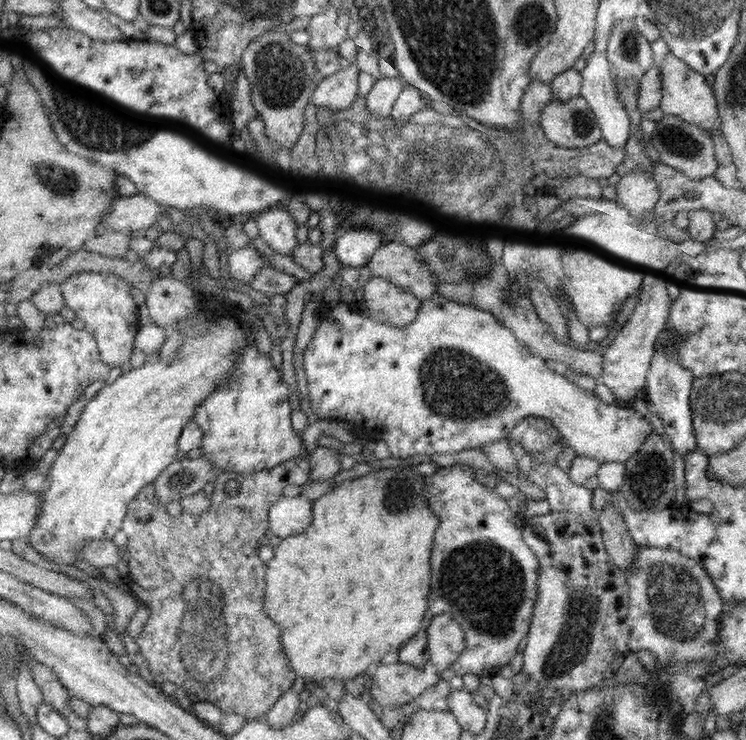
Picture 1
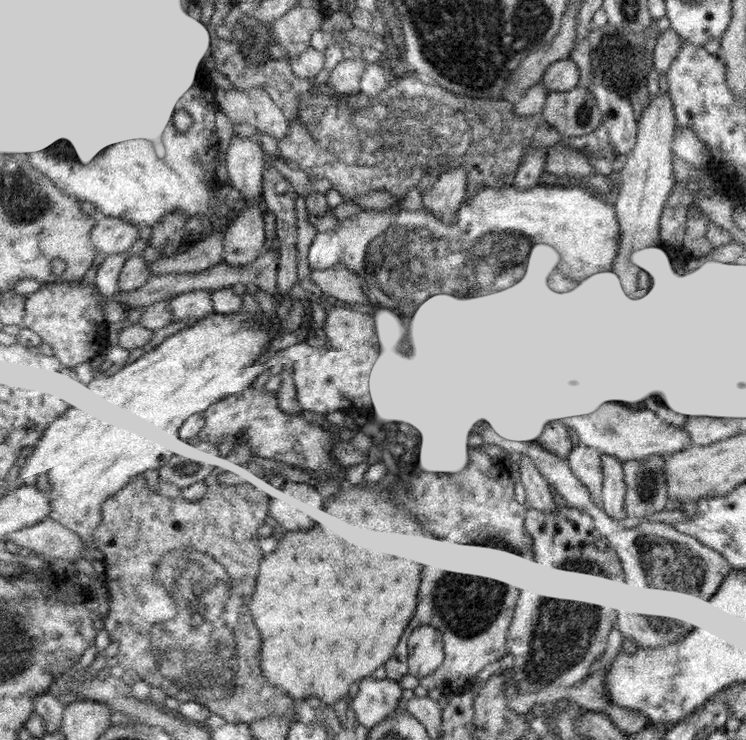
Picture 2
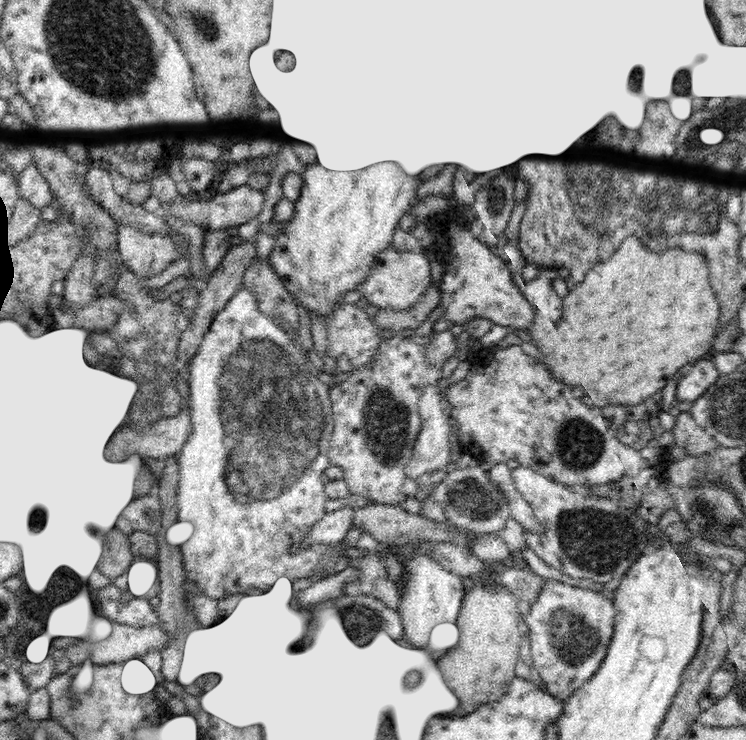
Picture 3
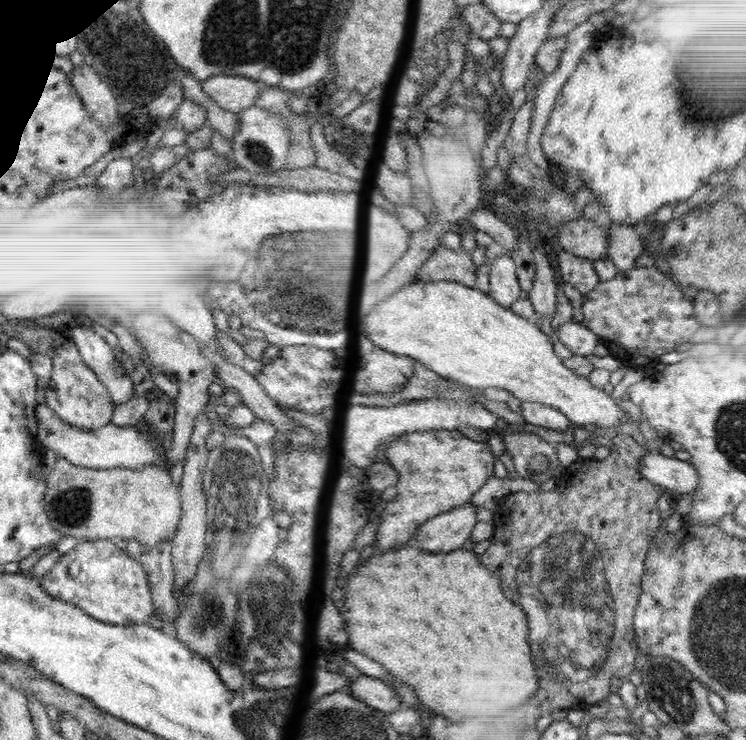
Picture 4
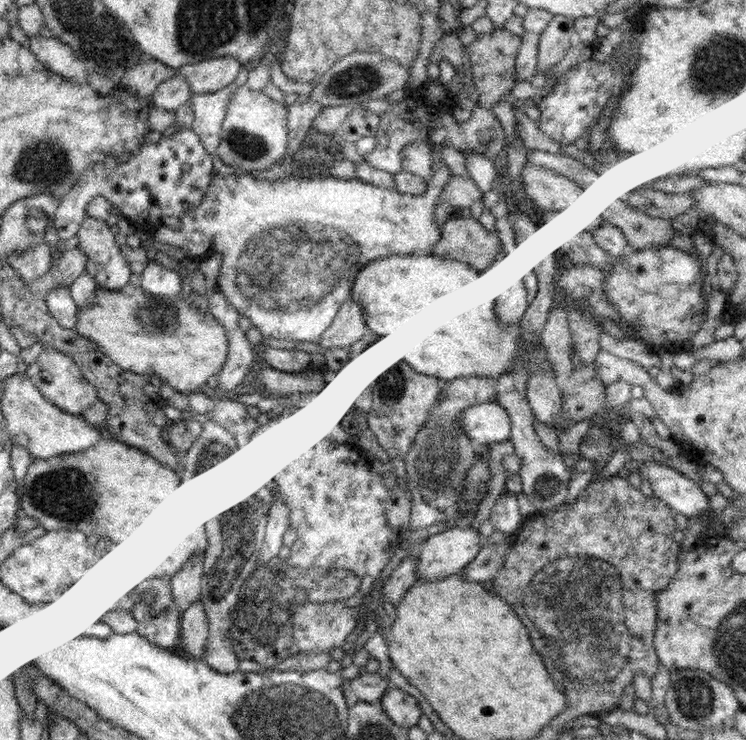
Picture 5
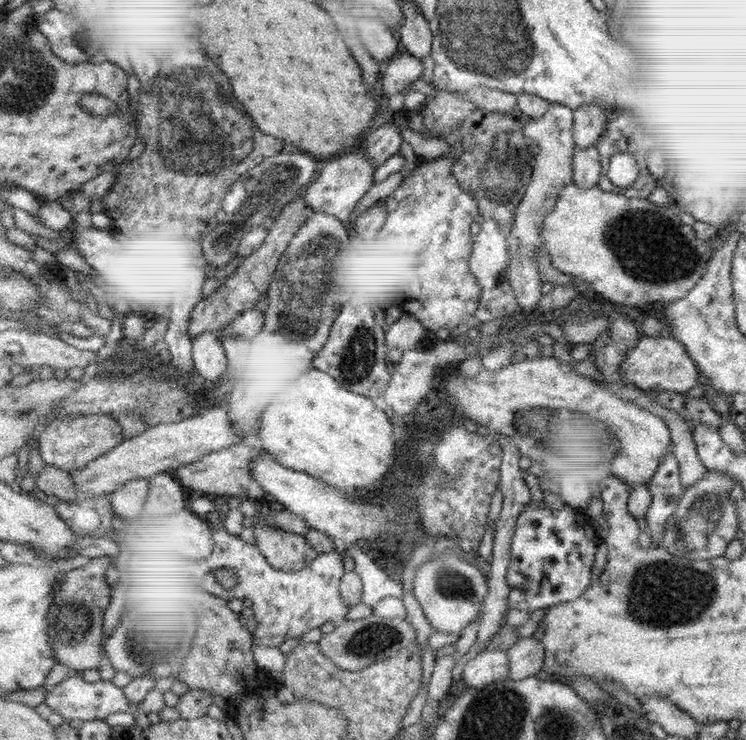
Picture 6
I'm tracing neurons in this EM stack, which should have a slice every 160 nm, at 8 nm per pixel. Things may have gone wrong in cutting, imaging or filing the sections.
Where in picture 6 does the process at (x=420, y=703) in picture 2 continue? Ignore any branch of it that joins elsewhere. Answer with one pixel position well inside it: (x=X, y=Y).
(x=399, y=73)

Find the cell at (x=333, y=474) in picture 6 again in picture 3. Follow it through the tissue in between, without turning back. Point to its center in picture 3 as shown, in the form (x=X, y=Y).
(x=345, y=210)

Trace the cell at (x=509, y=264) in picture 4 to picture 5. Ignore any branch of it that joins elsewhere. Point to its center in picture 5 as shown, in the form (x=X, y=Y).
(x=510, y=301)

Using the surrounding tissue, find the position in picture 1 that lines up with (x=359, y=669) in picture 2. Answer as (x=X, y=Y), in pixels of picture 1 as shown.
(x=368, y=662)

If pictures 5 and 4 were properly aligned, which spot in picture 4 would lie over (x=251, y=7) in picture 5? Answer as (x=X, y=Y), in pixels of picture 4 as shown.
(x=284, y=25)

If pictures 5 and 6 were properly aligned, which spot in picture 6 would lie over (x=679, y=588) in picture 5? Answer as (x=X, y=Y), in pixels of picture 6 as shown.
(x=96, y=141)

